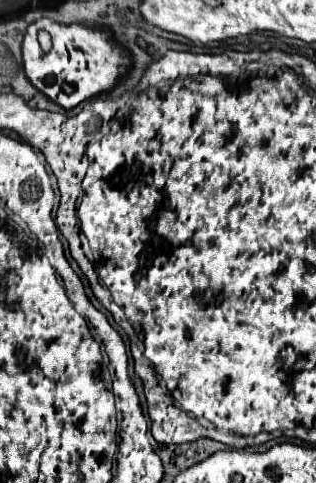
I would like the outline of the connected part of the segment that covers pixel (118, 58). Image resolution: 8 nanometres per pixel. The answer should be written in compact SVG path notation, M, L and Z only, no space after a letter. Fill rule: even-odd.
M40 18L32 22L26 30L22 42L22 68L30 84L40 90L48 100L56 102L64 110L72 110L80 102L114 88L116 80L126 74L130 66L128 52L114 42L114 36L110 30L98 30L98 28L86 28L86 26L64 26L50 18ZM38 30L46 30L52 36L52 50L44 56L38 46ZM70 84L74 86L72 94L62 92L62 86Z

